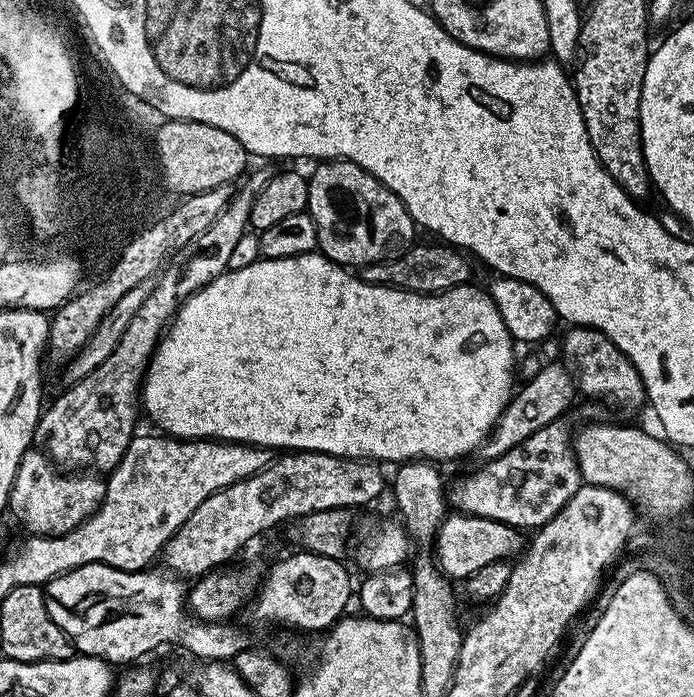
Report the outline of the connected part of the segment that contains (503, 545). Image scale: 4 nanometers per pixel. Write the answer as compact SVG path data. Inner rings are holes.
M448 514L445 515L440 531L436 534L434 560L445 576L456 582L463 582L470 574L474 574L474 570L482 570L482 566L490 566L490 562L515 557L522 548L520 536L521 533L517 529L497 520L481 516Z

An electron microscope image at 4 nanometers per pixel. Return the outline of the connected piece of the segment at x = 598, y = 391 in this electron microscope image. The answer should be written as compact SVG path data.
M573 326L568 333L562 336L562 360L572 373L576 387L581 393L593 396L596 400L605 400L608 404L617 404L620 408L645 407L646 397L644 383L634 370L630 358L606 338L597 328L582 328Z

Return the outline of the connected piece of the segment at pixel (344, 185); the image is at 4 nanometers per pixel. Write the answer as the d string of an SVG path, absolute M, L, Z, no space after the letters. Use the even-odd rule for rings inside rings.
M343 158L320 162L308 176L308 206L318 230L318 248L335 264L383 264L408 251L417 239L417 225L406 206L378 178Z

